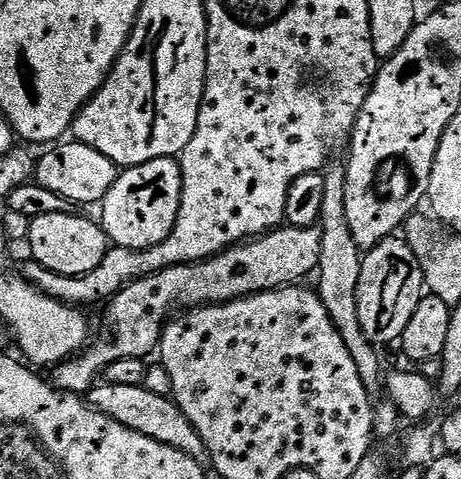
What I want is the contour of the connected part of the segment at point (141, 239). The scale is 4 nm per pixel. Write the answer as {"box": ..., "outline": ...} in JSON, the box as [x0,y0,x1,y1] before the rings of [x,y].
{"box":[99,157,181,250],"outline":[[[176,157],[151,160],[147,164],[130,166],[117,175],[115,184],[99,203],[99,225],[113,246],[128,250],[146,250],[171,232],[181,203],[181,163]]]}

